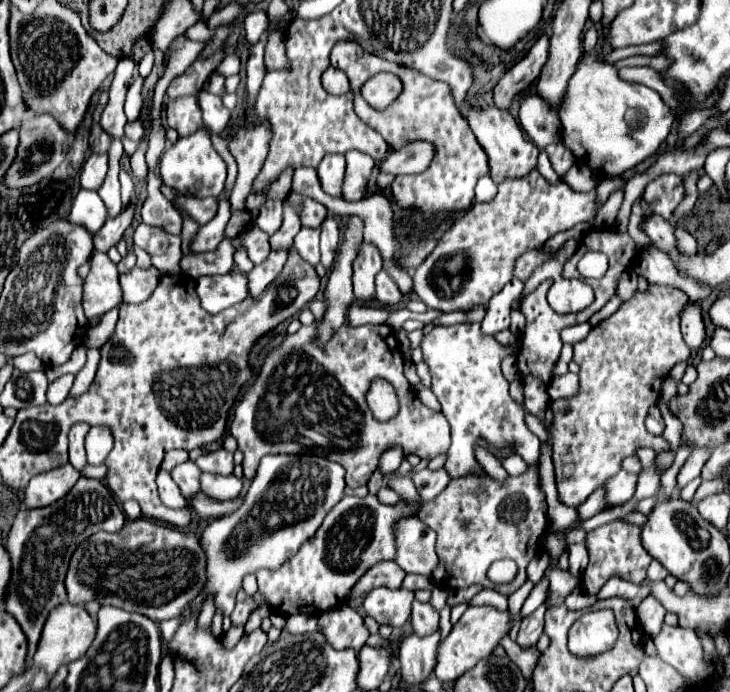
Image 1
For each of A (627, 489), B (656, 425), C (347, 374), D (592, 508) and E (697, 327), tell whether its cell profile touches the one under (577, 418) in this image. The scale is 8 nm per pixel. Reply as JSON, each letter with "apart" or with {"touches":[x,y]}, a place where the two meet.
{"A":{"touches":[610,478]},"B":{"touches":[645,425]},"C":"apart","D":{"touches":[589,495]},"E":{"touches":[680,330]}}

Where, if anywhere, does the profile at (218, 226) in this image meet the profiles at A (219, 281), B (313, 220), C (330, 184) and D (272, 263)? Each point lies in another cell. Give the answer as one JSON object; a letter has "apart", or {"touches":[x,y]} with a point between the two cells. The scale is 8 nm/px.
{"A":"apart","B":"apart","C":"apart","D":"apart"}

